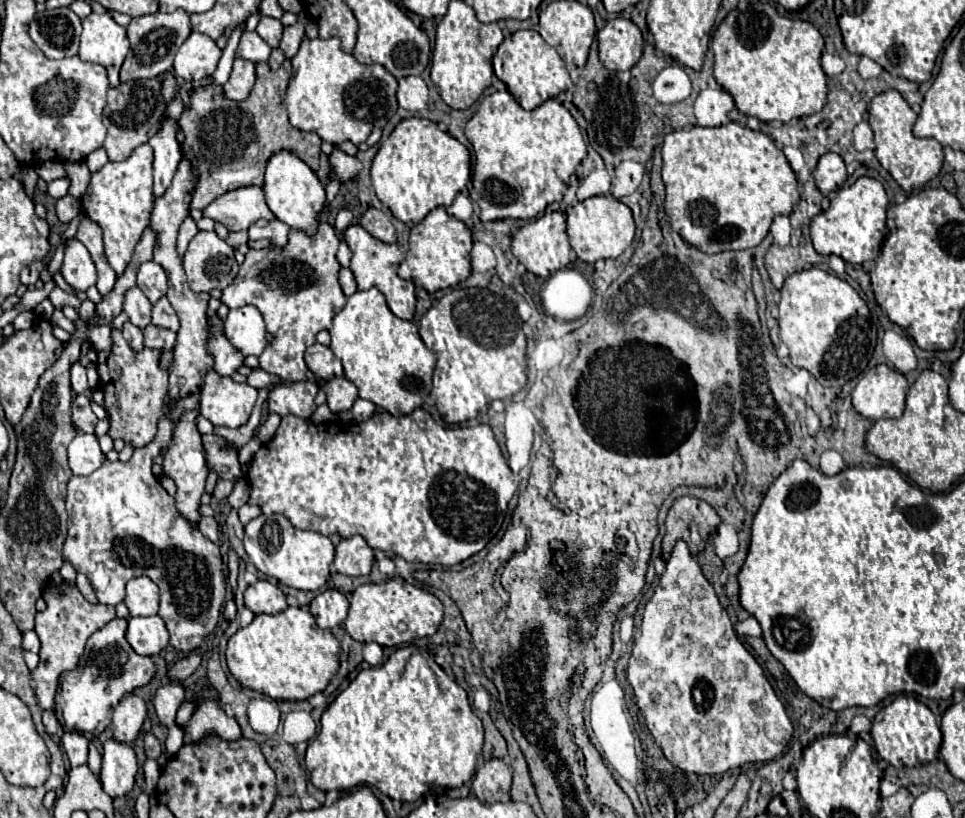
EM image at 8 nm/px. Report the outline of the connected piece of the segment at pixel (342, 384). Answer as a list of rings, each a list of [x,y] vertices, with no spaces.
[[[332,377],[322,383],[322,389],[326,391],[328,407],[334,413],[350,409],[352,403],[358,399],[358,389],[346,377]]]

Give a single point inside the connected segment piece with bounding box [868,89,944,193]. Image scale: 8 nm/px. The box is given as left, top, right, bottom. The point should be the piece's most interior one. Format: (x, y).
(912, 162)

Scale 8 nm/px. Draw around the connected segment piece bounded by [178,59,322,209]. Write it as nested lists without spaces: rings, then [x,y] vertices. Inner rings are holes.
[[[290,59],[272,71],[268,63],[256,63],[256,83],[244,101],[230,101],[222,93],[222,85],[198,87],[190,93],[190,107],[182,111],[178,121],[184,143],[182,155],[192,165],[194,191],[190,209],[204,209],[226,191],[244,185],[262,185],[264,167],[272,153],[288,149],[296,153],[312,171],[318,171],[322,139],[316,133],[304,133],[290,125],[286,113],[286,87],[292,73]],[[208,173],[208,181],[200,175]]]

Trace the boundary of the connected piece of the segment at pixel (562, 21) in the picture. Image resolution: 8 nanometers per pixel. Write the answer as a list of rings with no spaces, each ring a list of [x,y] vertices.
[[[552,1],[542,13],[539,13],[539,23],[533,28],[538,31],[545,41],[548,41],[558,55],[576,67],[584,67],[588,59],[588,51],[596,37],[595,19],[590,7],[578,1]]]

